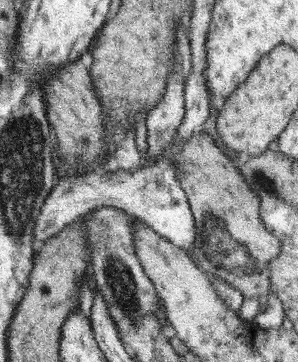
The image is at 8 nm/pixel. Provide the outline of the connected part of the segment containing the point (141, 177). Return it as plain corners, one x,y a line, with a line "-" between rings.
163,156
153,166
141,166
132,172
120,168
109,172
101,170
63,176
53,180
51,191
41,204
39,216
35,218
32,239
34,249
39,249
45,240
97,207
119,209
131,217
141,219
148,228
186,253
190,253
190,249
194,247
196,229
188,201
176,180
174,165
168,157

